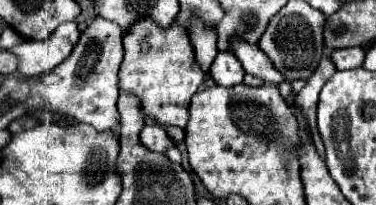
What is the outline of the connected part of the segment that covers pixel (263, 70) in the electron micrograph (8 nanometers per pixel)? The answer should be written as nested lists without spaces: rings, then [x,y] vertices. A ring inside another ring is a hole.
[[[234,40],[232,42],[232,52],[242,62],[242,68],[248,74],[262,78],[266,84],[286,82],[284,76],[280,76],[280,72],[276,72],[274,64],[268,60],[268,56],[264,56],[264,52],[260,52],[258,46],[252,46],[244,40]]]

